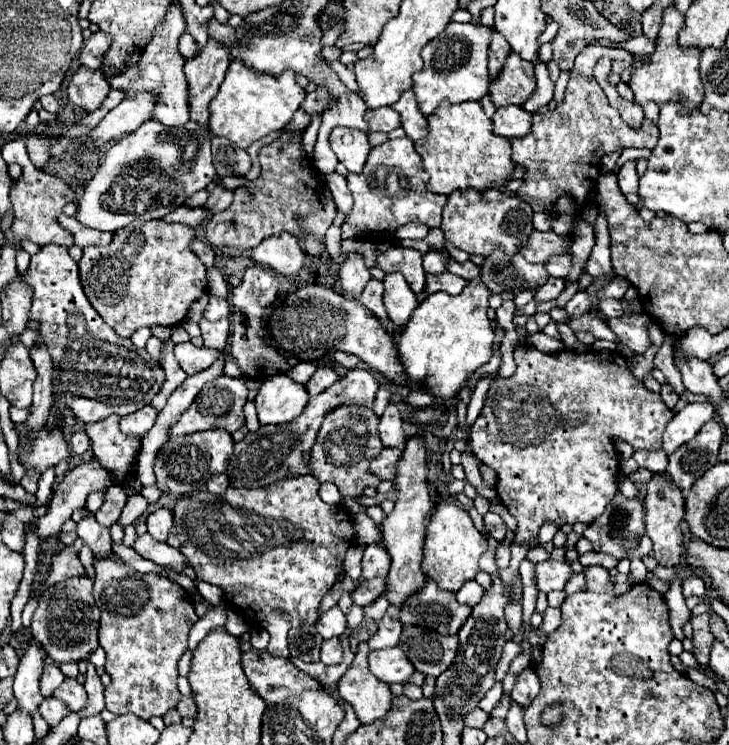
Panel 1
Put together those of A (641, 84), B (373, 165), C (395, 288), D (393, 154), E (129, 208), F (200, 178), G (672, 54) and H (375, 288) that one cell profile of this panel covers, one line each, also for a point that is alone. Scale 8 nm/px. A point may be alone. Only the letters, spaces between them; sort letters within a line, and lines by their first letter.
A G
B D
C
E F
H

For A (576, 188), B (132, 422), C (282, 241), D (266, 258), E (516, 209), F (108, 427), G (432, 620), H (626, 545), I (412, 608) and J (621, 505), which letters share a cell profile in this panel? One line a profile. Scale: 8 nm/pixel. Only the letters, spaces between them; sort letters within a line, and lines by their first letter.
A
B
C D
E
F
G I
H J

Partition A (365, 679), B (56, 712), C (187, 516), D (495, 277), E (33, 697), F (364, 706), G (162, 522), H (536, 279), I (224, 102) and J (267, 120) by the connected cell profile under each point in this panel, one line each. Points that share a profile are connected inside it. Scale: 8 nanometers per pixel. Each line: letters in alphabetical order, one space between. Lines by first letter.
A F
B
C
D H
E
G
I J

